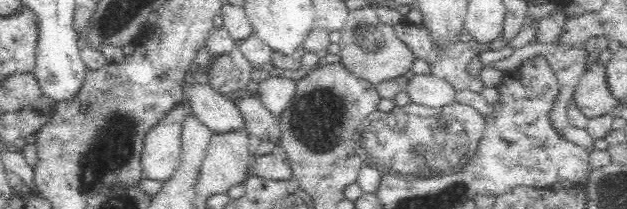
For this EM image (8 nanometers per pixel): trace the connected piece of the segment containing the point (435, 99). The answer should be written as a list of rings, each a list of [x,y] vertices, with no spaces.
[[[415,74],[405,88],[412,103],[439,109],[454,101],[455,87],[436,76]]]

